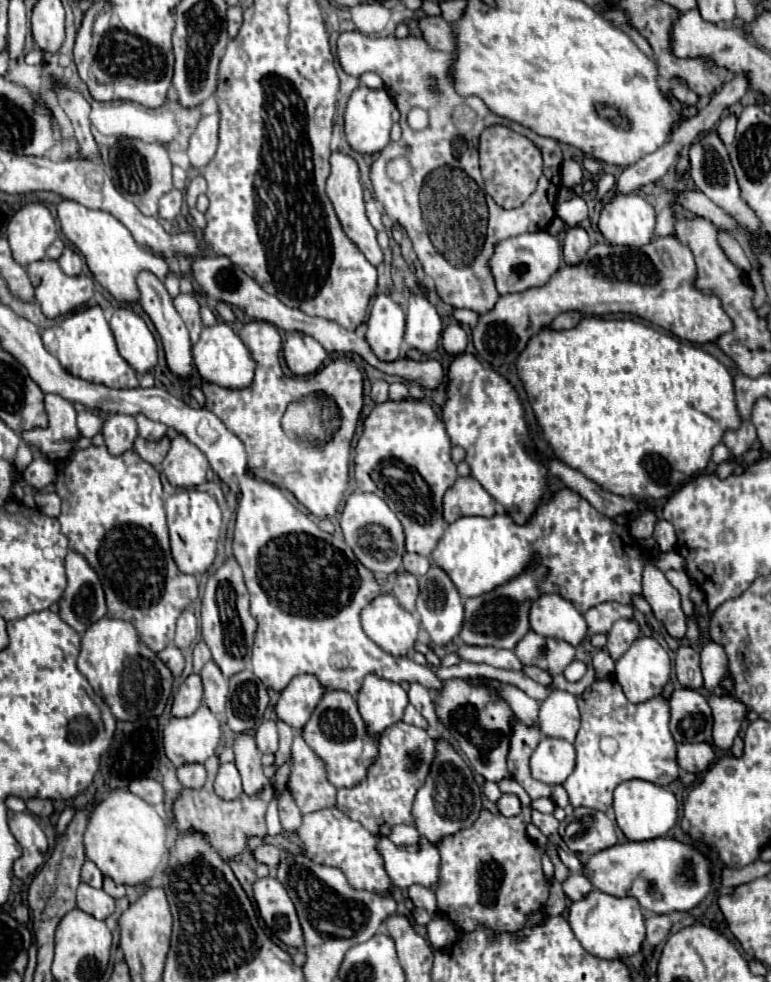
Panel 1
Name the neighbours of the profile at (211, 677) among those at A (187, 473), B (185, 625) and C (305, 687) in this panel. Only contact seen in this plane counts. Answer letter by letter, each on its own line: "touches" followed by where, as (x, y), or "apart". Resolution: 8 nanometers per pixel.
A: apart
B: apart
C: apart

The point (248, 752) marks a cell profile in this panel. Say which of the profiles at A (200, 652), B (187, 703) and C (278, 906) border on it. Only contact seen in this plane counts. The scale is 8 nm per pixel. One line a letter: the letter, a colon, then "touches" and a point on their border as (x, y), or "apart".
A: apart
B: apart
C: apart

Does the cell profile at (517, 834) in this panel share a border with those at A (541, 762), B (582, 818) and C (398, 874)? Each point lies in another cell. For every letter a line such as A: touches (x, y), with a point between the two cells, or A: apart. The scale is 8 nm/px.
A: apart
B: apart
C: touches (440, 867)

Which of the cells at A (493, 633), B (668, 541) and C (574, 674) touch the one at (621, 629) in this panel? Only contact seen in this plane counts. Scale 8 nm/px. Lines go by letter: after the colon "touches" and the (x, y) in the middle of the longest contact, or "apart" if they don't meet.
A: apart
B: apart
C: apart

